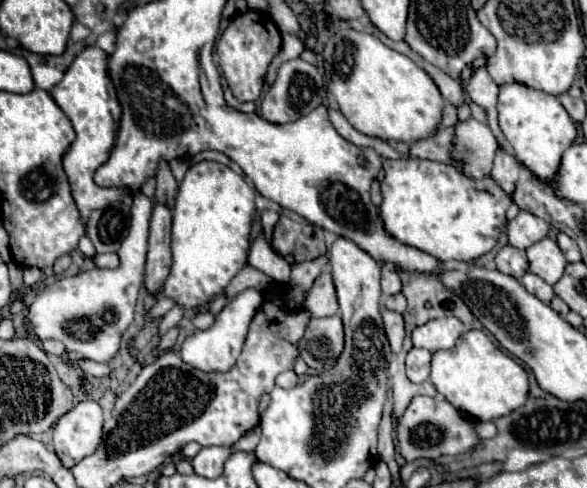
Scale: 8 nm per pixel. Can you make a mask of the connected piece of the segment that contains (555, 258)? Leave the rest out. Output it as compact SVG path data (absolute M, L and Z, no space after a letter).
M541 238L531 248L527 248L527 258L529 272L541 276L549 284L555 284L567 266L567 260L561 254L557 242L551 238Z

